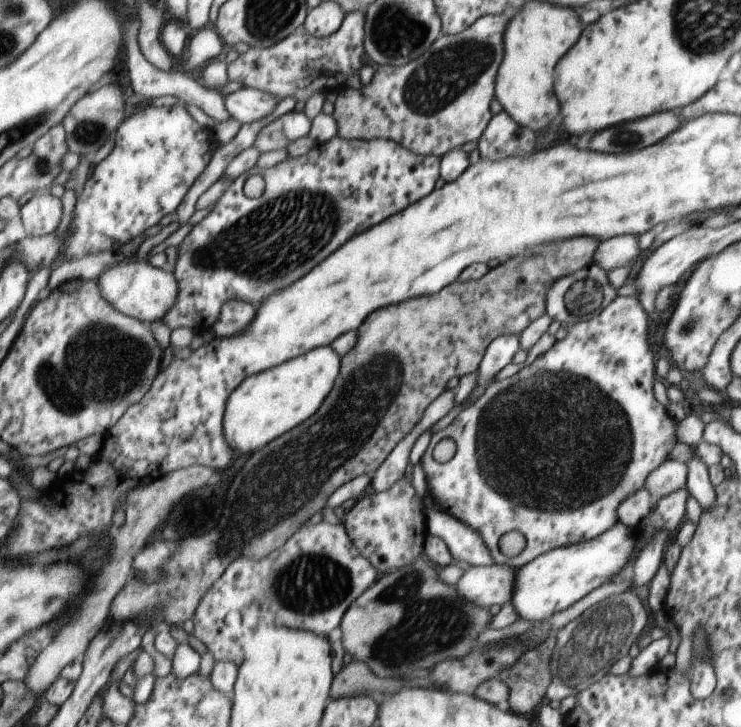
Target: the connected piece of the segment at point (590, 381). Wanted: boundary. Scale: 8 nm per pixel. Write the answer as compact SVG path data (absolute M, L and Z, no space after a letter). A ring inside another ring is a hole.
M617 295L614 300L599 310L596 316L586 318L570 325L567 328L567 335L563 340L554 343L546 353L548 356L558 356L558 352L564 352L562 356L566 358L586 358L582 360L582 368L600 368L600 370L580 370L580 372L570 372L570 370L560 370L560 372L540 372L530 380L518 380L516 384L508 386L509 379L493 381L486 392L483 392L471 405L468 405L454 420L450 426L444 430L436 432L431 436L430 444L423 454L421 463L426 473L427 486L432 492L434 502L440 506L440 511L447 515L454 516L476 530L480 534L486 548L490 551L494 562L499 565L521 566L534 562L541 554L549 553L551 550L581 543L582 541L592 541L593 538L600 537L606 530L610 530L617 524L616 509L618 505L628 498L630 494L638 492L644 487L644 482L649 478L649 474L660 464L665 464L668 452L672 450L678 440L676 440L676 424L672 418L666 416L664 406L654 398L652 394L652 384L654 384L654 352L648 342L648 316L642 310L641 301L637 297L625 297ZM444 438L451 438L456 443L456 452L453 458L445 463L439 463L432 457L434 446ZM516 530L526 536L526 548L522 554L514 558L506 558L498 550L498 540L502 534Z

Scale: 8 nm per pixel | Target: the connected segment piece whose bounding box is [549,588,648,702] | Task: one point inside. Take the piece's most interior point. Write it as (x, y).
(588, 646)

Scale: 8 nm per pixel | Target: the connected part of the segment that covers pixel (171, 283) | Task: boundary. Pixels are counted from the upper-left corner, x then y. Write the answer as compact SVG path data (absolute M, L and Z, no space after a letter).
M143 260L134 262L122 262L114 265L100 277L102 294L106 296L122 312L142 319L142 322L154 323L165 320L170 310L178 306L178 298L182 296L181 283L178 282L175 271L168 272L162 267L156 268L154 264Z

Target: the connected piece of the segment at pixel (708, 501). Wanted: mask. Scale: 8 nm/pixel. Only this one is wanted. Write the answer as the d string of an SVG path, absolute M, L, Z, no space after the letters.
M691 446L692 456L687 462L688 474L686 489L696 498L702 510L710 510L716 502L716 492L710 482L709 468L696 454L696 446Z

